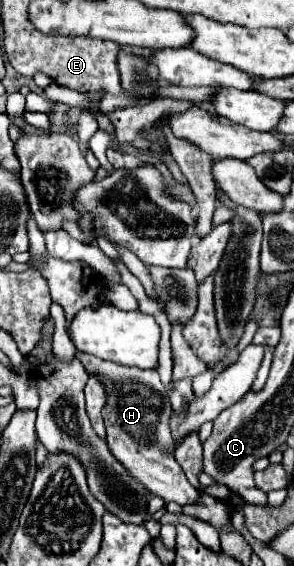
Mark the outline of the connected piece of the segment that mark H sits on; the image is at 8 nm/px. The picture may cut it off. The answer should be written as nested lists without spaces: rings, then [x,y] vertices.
[[[77,351],[77,359],[83,363],[87,373],[99,373],[103,383],[107,383],[109,401],[103,409],[103,419],[107,427],[107,443],[115,457],[127,467],[127,471],[143,483],[153,495],[163,497],[167,503],[177,501],[179,505],[195,503],[199,499],[199,491],[191,487],[183,469],[179,467],[175,453],[171,453],[171,401],[167,387],[159,381],[157,369],[139,369],[115,365],[111,361],[103,361],[91,357],[87,353]]]

